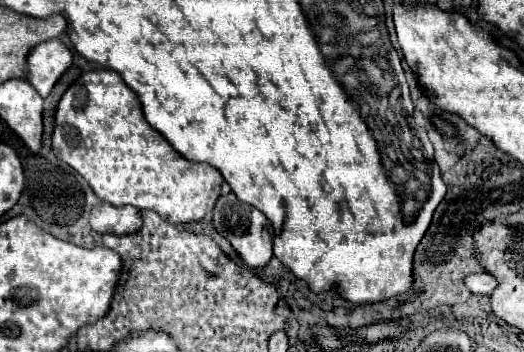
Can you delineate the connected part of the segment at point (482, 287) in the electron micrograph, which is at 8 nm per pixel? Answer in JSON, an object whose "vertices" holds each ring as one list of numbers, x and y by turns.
{"vertices":[[470,273,464,283,474,295,490,295,492,289,496,287,494,277,488,273]]}

